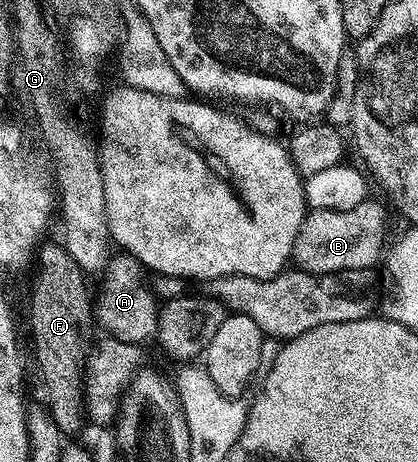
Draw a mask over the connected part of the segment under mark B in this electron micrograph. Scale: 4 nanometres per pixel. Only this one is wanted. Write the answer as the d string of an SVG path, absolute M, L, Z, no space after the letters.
M366 199L351 211L306 212L292 245L294 266L306 273L342 274L347 270L375 267L385 239L385 211L373 199Z

